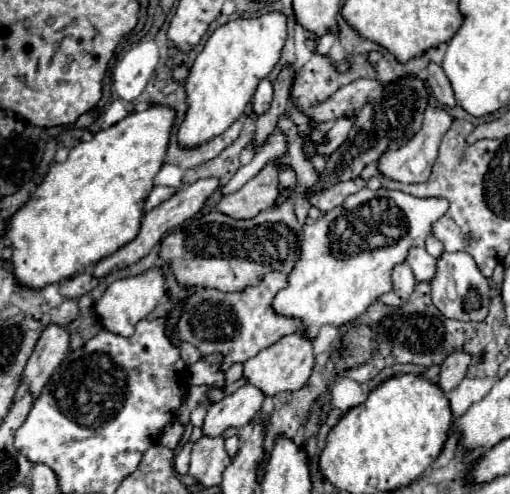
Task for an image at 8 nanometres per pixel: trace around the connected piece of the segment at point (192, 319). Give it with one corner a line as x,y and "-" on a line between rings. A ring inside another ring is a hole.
270,272
262,278
262,282
254,288
246,288
244,292
220,292
200,288
184,304
182,318
176,324
178,336
184,342
194,344
202,356
212,352
224,354
224,370
234,362
246,362
256,356
260,350
272,346
286,334
294,334
304,326
304,322
296,322
296,318
280,318
276,310
272,310
272,298
288,286
288,280
280,272

